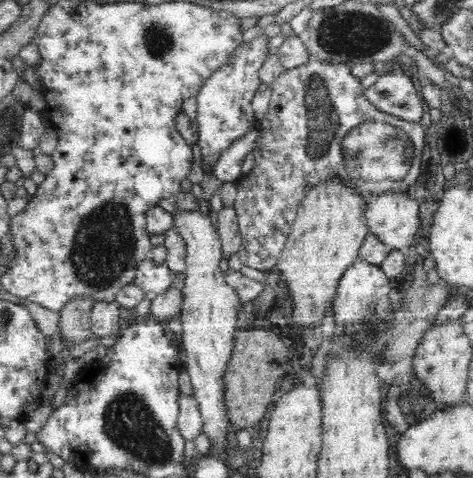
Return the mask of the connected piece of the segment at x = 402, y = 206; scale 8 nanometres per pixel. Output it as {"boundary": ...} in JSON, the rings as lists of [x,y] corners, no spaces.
{"boundary":[[[408,190],[382,191],[378,195],[369,196],[368,230],[380,235],[382,242],[388,244],[392,249],[406,251],[412,246],[412,240],[420,228],[420,200],[412,198]]]}

